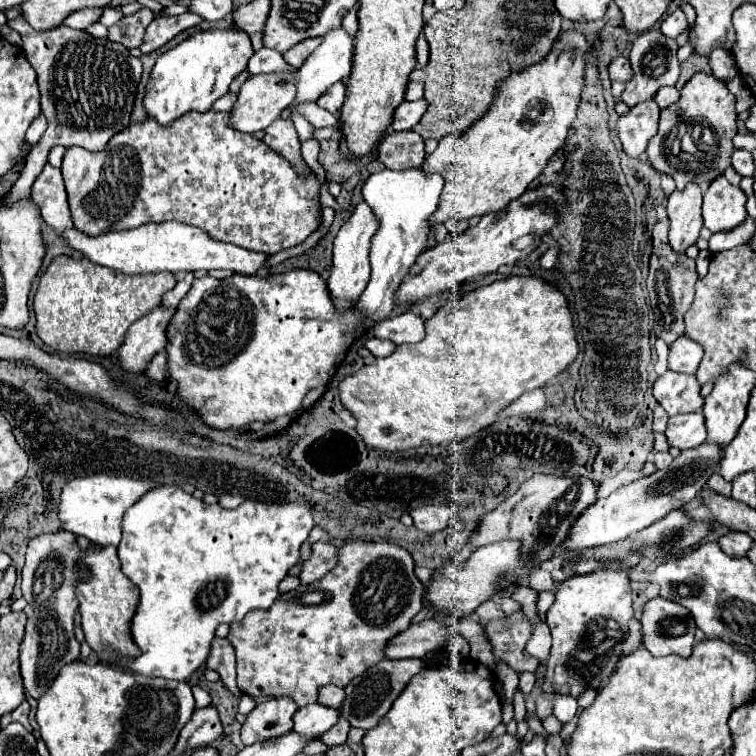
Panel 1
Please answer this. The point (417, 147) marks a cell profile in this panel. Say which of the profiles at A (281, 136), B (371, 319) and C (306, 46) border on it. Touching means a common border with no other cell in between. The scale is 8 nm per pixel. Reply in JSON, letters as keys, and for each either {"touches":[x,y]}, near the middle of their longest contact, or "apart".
{"A":"apart","B":{"touches":[403,169]},"C":"apart"}

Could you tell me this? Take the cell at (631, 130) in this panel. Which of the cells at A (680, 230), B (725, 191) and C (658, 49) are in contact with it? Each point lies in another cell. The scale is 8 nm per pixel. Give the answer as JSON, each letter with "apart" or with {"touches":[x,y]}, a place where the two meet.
{"A":"apart","B":"apart","C":{"touches":[641,102]}}

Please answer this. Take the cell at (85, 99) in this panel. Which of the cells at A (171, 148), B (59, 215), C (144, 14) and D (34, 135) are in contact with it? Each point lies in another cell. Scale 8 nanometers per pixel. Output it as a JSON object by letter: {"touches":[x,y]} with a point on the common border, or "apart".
{"A":{"touches":[106,144]},"B":{"touches":[35,179]},"C":{"touches":[118,43]},"D":{"touches":[45,129]}}

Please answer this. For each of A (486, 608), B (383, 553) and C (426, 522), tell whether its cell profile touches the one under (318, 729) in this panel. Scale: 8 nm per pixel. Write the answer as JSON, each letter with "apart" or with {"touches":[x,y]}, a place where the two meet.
{"A":"apart","B":{"touches":[308,704]},"C":"apart"}

